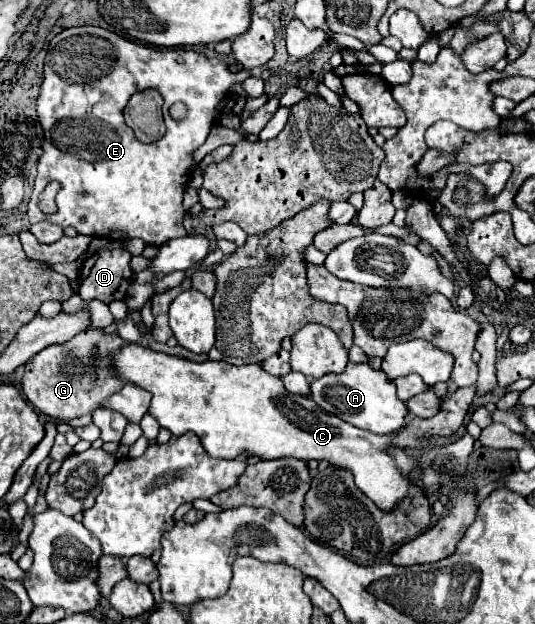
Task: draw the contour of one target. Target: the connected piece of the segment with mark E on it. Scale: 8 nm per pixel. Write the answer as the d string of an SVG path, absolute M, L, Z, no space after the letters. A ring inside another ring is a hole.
M78 26L62 30L50 42L44 62L44 82L40 88L40 96L36 100L38 118L44 130L44 154L38 160L38 174L28 204L30 224L48 220L62 228L72 226L78 230L78 234L84 236L104 236L118 242L140 238L152 246L160 246L166 240L184 236L186 230L182 228L182 194L188 186L192 172L192 152L198 146L202 146L208 138L208 132L214 124L214 110L218 102L230 92L230 86L234 82L242 82L248 76L250 74L246 70L238 74L230 72L228 64L224 62L212 64L202 52L158 50L138 42L130 42L98 26ZM178 56L182 56L182 64L178 62ZM146 88L158 90L164 98L162 112L166 134L152 144L138 142L134 132L126 126L122 118L122 110L128 104L130 96ZM174 102L184 102L188 108L188 116L180 122L172 120L168 114L168 108ZM52 180L58 180L62 184L60 192L56 194L58 210L54 214L44 214L38 206L38 198L46 184L50 184Z

